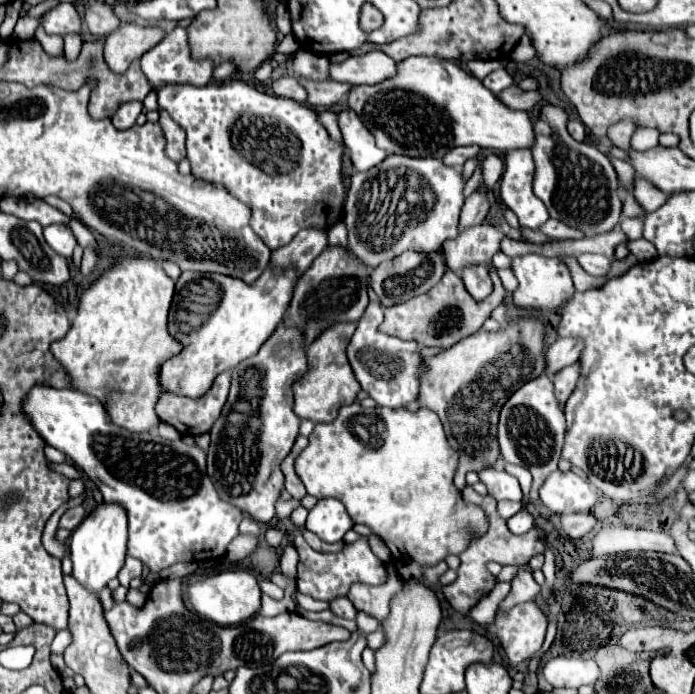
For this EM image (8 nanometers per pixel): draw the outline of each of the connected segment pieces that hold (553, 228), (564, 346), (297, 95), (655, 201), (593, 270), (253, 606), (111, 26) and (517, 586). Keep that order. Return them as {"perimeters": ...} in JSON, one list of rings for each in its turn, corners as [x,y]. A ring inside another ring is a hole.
{"perimeters":[[[[548,219],[540,231],[550,237],[550,239],[582,239],[584,235],[578,231],[578,229],[572,229],[572,227],[566,227],[564,223],[556,221],[556,219]]],[[[556,339],[548,351],[546,351],[546,375],[554,375],[566,365],[572,365],[578,361],[582,351],[580,339]]],[[[284,75],[284,77],[274,79],[270,89],[278,97],[288,97],[288,99],[294,99],[298,103],[306,103],[306,91],[292,75]]],[[[638,177],[636,183],[634,183],[634,197],[640,203],[640,207],[646,213],[650,213],[650,211],[656,211],[666,201],[668,195],[664,195],[660,189],[656,189],[654,185],[650,185],[646,179]]],[[[592,253],[580,255],[580,257],[578,257],[578,263],[580,263],[580,267],[582,267],[586,273],[590,273],[590,275],[594,275],[594,277],[606,275],[606,273],[608,273],[608,267],[610,267],[610,259],[608,259],[608,257],[604,257],[604,255],[592,255]]],[[[231,569],[218,573],[214,577],[208,577],[204,581],[192,583],[188,587],[188,609],[196,611],[200,617],[206,617],[218,625],[238,625],[248,621],[260,611],[260,597],[262,591],[258,587],[258,581],[254,575],[241,569]]],[[[92,3],[92,7],[88,9],[88,13],[84,15],[84,23],[88,25],[88,31],[96,37],[102,39],[110,33],[114,33],[120,27],[120,21],[114,17],[112,7],[104,5],[104,3]]],[[[520,571],[518,577],[512,581],[512,591],[510,591],[508,597],[500,603],[498,611],[510,611],[510,607],[514,607],[514,603],[532,601],[532,599],[536,599],[538,593],[540,593],[540,585],[534,581],[532,573]]]]}

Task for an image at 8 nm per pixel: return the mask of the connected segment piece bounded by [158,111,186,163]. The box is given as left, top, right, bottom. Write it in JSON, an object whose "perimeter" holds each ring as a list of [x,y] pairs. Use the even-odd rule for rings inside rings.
{"perimeter":[[[160,111],[160,119],[158,119],[162,131],[164,131],[164,139],[166,139],[166,155],[179,163],[186,156],[186,133],[182,131],[182,127],[178,127],[178,123],[174,123],[166,111]]]}

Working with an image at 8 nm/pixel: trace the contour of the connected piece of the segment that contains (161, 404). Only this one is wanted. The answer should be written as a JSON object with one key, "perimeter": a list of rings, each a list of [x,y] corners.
{"perimeter":[[[230,371],[216,377],[210,391],[200,399],[186,399],[163,392],[155,410],[161,421],[178,429],[182,435],[208,433],[212,423],[220,417],[230,389]]]}

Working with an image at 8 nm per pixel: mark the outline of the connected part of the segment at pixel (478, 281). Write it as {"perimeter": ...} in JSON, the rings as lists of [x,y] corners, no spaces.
{"perimeter":[[[484,265],[466,267],[460,277],[462,277],[464,285],[466,285],[466,291],[468,291],[474,299],[482,301],[482,299],[486,299],[486,297],[492,293],[492,279],[490,279],[488,269],[486,269]]]}

